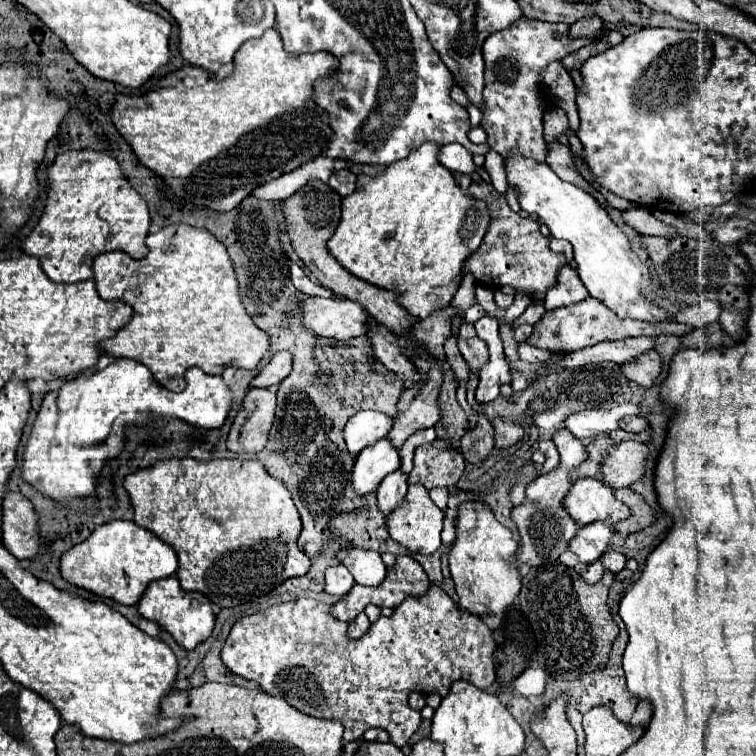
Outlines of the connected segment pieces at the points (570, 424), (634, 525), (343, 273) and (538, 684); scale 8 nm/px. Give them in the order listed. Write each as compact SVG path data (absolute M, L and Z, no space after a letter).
M624 403L610 411L596 411L596 409L578 411L578 413L568 415L564 425L576 439L584 441L584 439L596 437L600 433L610 433L610 431L618 429L618 423L624 415L640 415L640 407L632 405L632 403Z
M622 487L614 493L616 493L618 501L622 501L622 503L626 503L626 507L630 507L630 515L632 515L630 519L620 523L620 533L634 533L634 531L640 531L640 529L648 527L650 523L654 523L654 511L642 501L640 495L636 495L628 487Z
M318 179L308 181L292 197L288 197L282 203L282 213L284 213L284 221L286 221L286 233L292 241L292 249L304 261L304 265L312 271L312 275L320 281L322 287L328 287L328 289L336 291L338 295L344 295L344 297L360 303L370 313L370 317L374 317L380 325L388 327L390 331L396 331L410 345L410 339L408 339L410 329L404 329L400 325L400 319L404 319L408 315L408 311L398 307L396 293L374 287L362 279L356 279L330 255L330 251L326 247L328 239L334 233L334 227L340 221L340 201L342 201L342 197L328 183L318 181Z
M528 667L522 675L512 681L514 689L524 697L540 697L546 687L546 673L536 667Z

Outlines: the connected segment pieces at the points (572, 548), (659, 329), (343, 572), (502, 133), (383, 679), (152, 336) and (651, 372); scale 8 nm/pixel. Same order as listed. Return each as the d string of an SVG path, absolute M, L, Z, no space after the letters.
M594 521L578 529L574 539L568 543L568 551L578 557L582 563L594 563L610 545L612 531L604 521Z
M586 297L580 303L568 305L568 307L558 307L552 311L546 311L542 319L534 325L534 333L526 339L528 345L546 349L552 353L564 353L564 351L576 351L588 345L596 345L600 341L620 341L626 337L656 337L656 335L676 335L682 337L684 333L690 333L692 327L680 325L676 321L666 321L666 323L646 323L646 321L630 321L630 319L620 319L616 317L608 307L604 307L598 299Z
M336 565L336 567L326 569L326 587L324 587L326 593L342 597L352 587L354 587L354 579L352 579L350 571L344 565Z
M518 19L510 27L500 33L490 35L484 41L482 55L484 55L484 91L482 97L486 99L486 107L482 109L482 127L488 133L490 149L498 151L502 157L508 155L510 149L520 149L524 157L531 157L540 163L545 162L546 142L543 136L544 103L542 101L542 77L540 71L552 63L564 59L568 53L578 51L580 47L598 39L600 33L594 37L570 39L566 25L550 25L532 19Z
M432 585L426 595L408 597L396 607L392 617L380 617L360 639L348 639L346 629L346 623L330 615L330 605L316 599L280 603L236 621L222 647L222 661L232 673L256 681L262 691L282 697L304 715L340 721L344 725L344 741L358 741L364 731L378 727L388 731L396 747L408 743L422 719L420 713L408 705L412 691L422 695L438 693L444 697L458 679L470 681L478 689L490 687L496 679L492 631L478 615L462 611L442 587Z
M168 225L158 233L148 235L148 249L148 255L140 261L122 251L110 251L98 255L92 263L98 295L106 301L124 301L134 309L134 315L126 327L112 339L102 341L100 351L108 357L128 357L146 365L158 385L164 385L168 391L176 393L184 389L184 373L190 367L198 367L208 375L220 375L230 365L240 369L256 369L258 361L270 347L270 339L244 311L232 259L226 247L206 229Z
M654 349L620 365L622 375L626 375L628 381L634 381L642 387L652 387L654 379L660 375L660 369L662 369L662 361Z

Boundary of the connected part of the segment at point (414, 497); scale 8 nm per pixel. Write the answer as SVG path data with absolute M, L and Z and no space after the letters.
M410 485L402 505L398 505L396 511L392 511L386 517L386 527L388 527L390 537L396 539L400 545L408 547L412 553L430 555L440 547L442 517L444 517L444 513L434 505L434 501L428 495L428 489L424 489L422 485Z

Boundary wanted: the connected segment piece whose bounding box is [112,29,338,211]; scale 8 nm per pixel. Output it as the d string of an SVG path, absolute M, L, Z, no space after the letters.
M268 29L262 37L250 39L240 47L234 71L226 79L212 81L206 71L184 65L164 75L156 87L144 95L116 95L112 121L118 133L126 137L126 143L130 143L136 159L156 177L164 179L166 187L180 201L214 211L230 211L248 197L252 189L294 171L302 163L318 157L326 147L332 129L328 125L328 113L314 103L312 91L314 79L332 75L336 69L338 59L324 51L310 55L286 53L276 29Z

